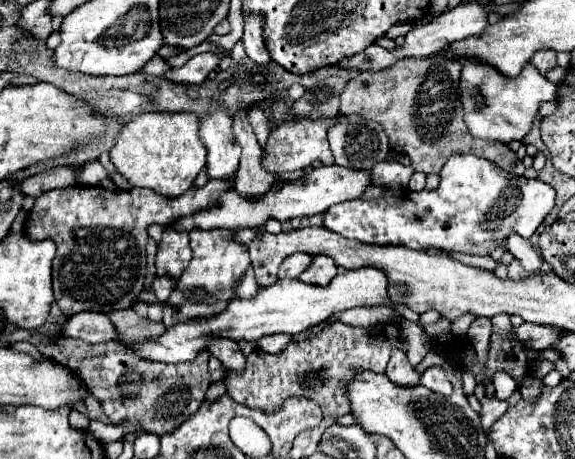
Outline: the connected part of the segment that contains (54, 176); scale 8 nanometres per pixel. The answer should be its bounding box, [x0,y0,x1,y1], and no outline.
[19,166,79,198]

